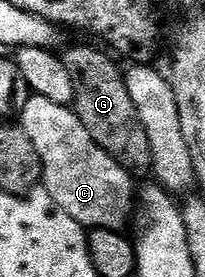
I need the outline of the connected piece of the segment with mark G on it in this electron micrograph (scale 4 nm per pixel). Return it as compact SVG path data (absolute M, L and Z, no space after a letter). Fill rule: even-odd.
M70 46L66 54L61 55L63 64L74 78L73 109L84 128L88 128L92 140L96 140L96 144L107 150L131 175L149 175L152 170L152 148L138 118L136 104L132 104L132 96L128 96L123 67L118 67L113 62L115 59L105 49L102 50L94 46Z

